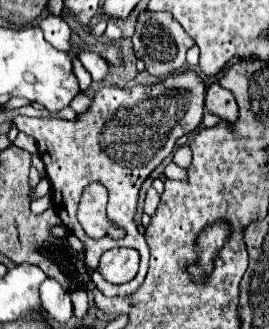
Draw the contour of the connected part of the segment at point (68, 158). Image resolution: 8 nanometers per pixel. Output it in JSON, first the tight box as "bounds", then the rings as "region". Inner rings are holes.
{"bounds":[17,70,207,296],"region":[[[183,70],[169,74],[167,78],[159,80],[151,86],[135,86],[135,88],[117,88],[117,86],[103,86],[95,98],[91,100],[89,110],[79,114],[75,120],[61,120],[61,118],[29,118],[17,116],[19,132],[25,132],[37,140],[39,156],[45,162],[47,178],[51,182],[51,198],[53,208],[65,228],[75,234],[83,248],[89,268],[97,268],[99,256],[109,248],[135,248],[141,256],[137,276],[121,286],[113,286],[105,282],[99,274],[93,274],[93,284],[105,296],[129,296],[135,292],[141,282],[145,280],[147,266],[149,266],[149,248],[143,234],[135,228],[133,216],[137,208],[137,194],[143,180],[151,174],[151,170],[161,164],[163,158],[173,154],[173,144],[183,134],[195,130],[203,120],[205,108],[205,92],[207,84],[201,74],[193,70]],[[101,182],[109,190],[109,206],[107,216],[111,222],[125,230],[121,240],[113,240],[109,234],[103,238],[89,238],[85,236],[83,228],[77,224],[77,204],[81,192],[87,184]]]}

